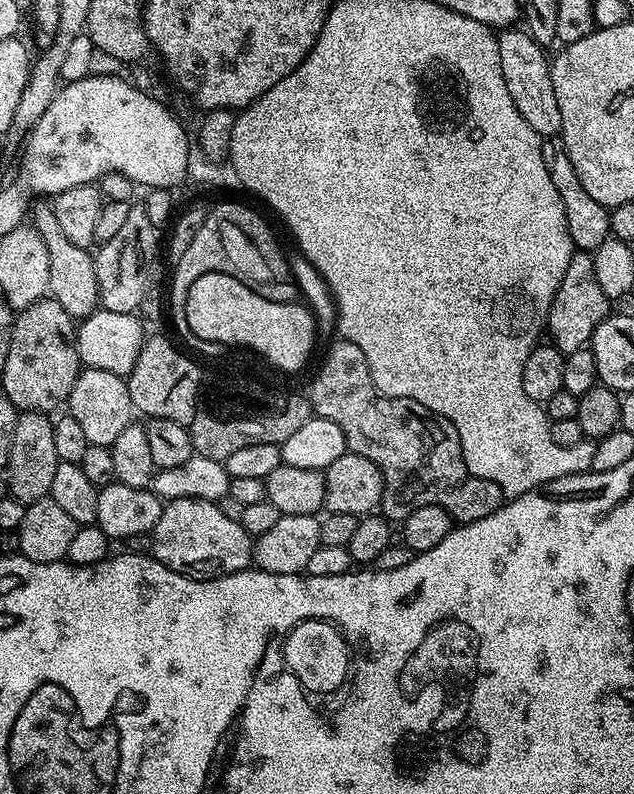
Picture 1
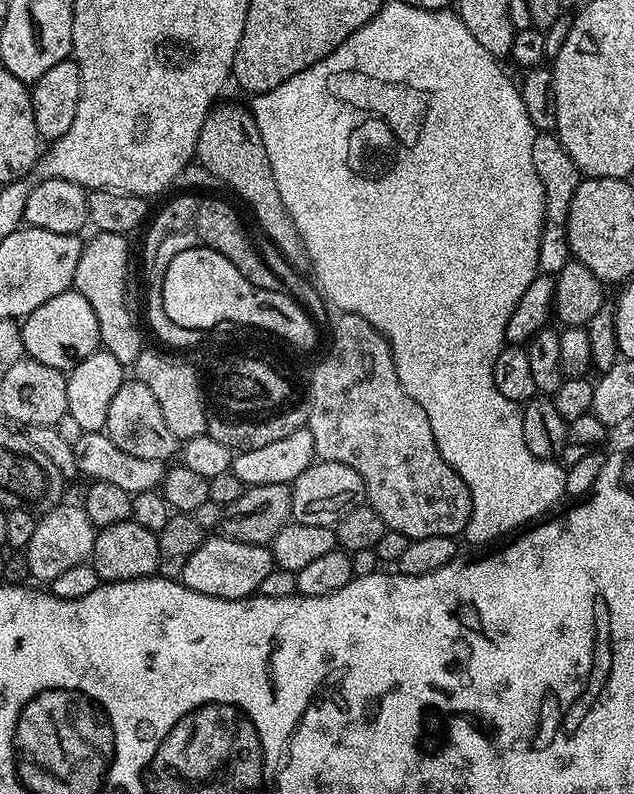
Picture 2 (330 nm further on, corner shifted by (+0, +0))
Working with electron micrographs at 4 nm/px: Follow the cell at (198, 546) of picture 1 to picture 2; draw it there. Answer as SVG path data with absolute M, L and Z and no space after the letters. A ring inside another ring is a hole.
M212 534L200 543L194 554L190 554L179 579L198 594L227 600L244 600L247 596L259 593L262 582L272 569L271 547L238 542L223 534Z

